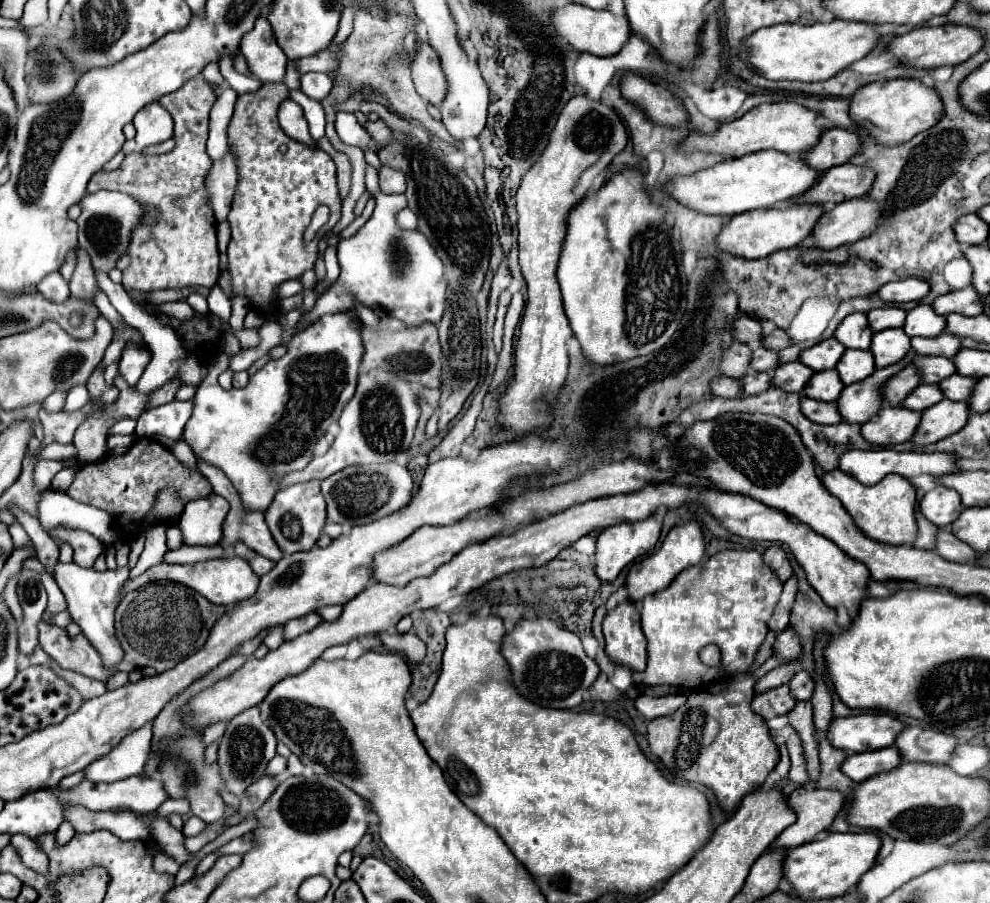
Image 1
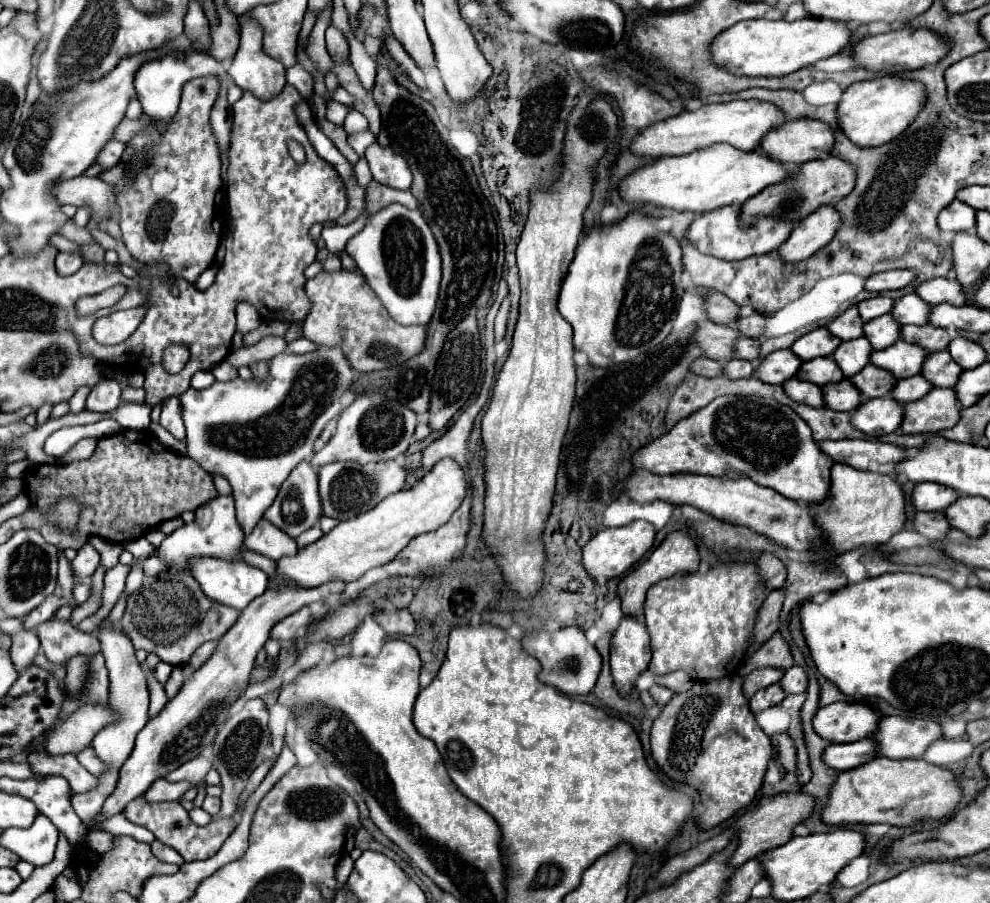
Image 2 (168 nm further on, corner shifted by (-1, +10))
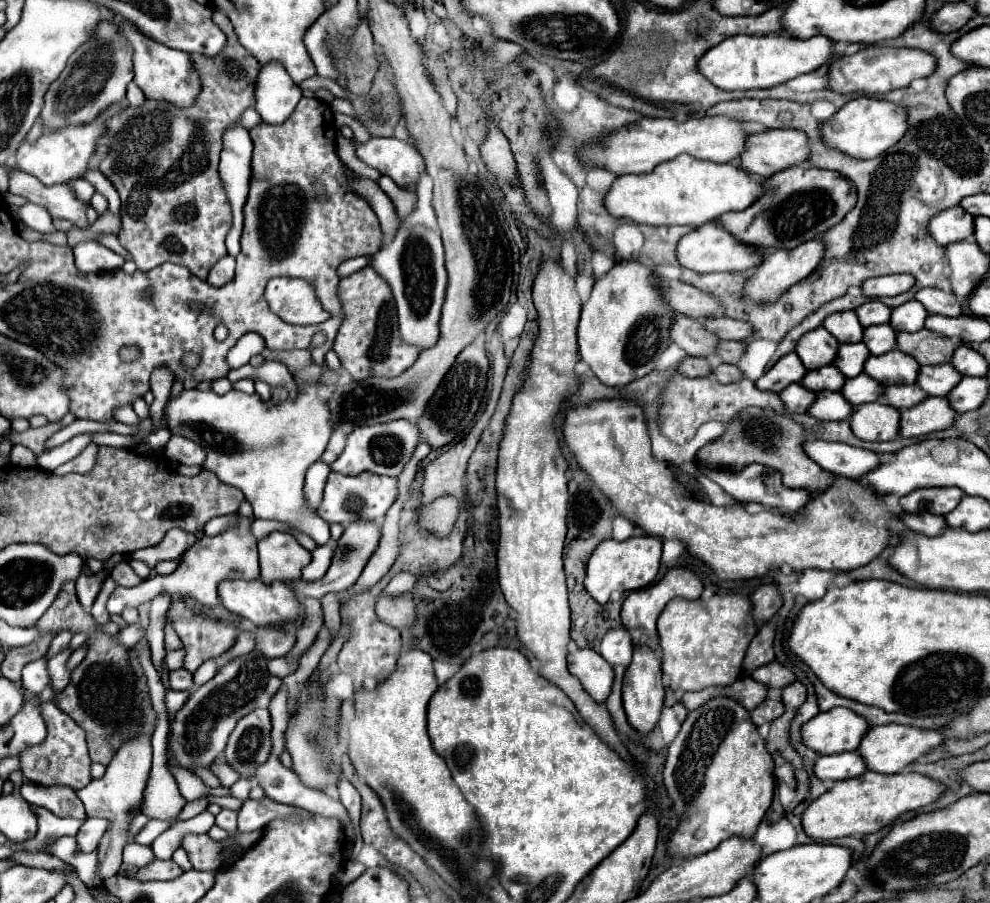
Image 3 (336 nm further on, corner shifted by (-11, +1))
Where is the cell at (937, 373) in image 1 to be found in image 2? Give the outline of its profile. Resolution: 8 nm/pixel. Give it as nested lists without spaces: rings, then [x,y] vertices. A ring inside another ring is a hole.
[[[898,340],[886,350],[872,352],[870,362],[874,366],[880,366],[888,372],[892,372],[898,380],[920,374],[920,368],[924,360],[930,356],[930,352],[924,352],[922,348],[916,348],[916,344],[908,344],[906,340]]]

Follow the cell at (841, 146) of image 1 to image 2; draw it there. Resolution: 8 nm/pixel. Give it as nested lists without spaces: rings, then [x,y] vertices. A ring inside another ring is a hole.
[[[792,120],[782,124],[780,128],[770,130],[762,142],[760,142],[760,150],[766,152],[768,156],[784,162],[784,164],[804,164],[808,160],[818,160],[818,158],[828,158],[828,154],[834,148],[834,130],[820,120]]]

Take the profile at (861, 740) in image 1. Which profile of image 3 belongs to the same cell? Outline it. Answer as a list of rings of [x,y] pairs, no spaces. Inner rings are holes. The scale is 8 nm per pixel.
[[[830,709],[826,713],[818,713],[810,721],[802,725],[802,741],[814,749],[818,755],[834,755],[844,751],[856,751],[860,745],[860,739],[866,735],[868,725],[866,719],[858,717],[850,709]]]

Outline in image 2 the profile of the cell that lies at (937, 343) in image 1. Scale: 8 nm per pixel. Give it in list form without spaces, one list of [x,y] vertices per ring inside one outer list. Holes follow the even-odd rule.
[[[926,324],[926,326],[902,326],[902,338],[912,344],[920,344],[928,352],[940,352],[942,348],[948,348],[950,334],[944,328]],[[946,344],[946,346],[938,346]]]

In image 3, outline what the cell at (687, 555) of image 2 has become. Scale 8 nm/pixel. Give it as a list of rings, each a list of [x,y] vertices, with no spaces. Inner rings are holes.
[[[670,569],[658,583],[650,585],[646,591],[632,591],[624,605],[622,605],[622,625],[628,629],[630,637],[632,637],[632,645],[640,647],[646,645],[650,649],[658,649],[658,631],[656,631],[656,619],[658,615],[664,611],[666,603],[674,597],[682,597],[682,599],[698,599],[702,593],[704,585],[702,581],[686,569]]]

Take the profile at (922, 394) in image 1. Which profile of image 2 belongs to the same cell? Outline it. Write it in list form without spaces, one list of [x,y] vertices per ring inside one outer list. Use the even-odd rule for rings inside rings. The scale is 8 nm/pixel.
[[[918,374],[918,376],[912,376],[912,378],[898,380],[894,390],[892,390],[892,398],[902,402],[902,404],[908,404],[908,402],[924,398],[932,388],[934,388],[934,384],[924,380],[922,374]]]

